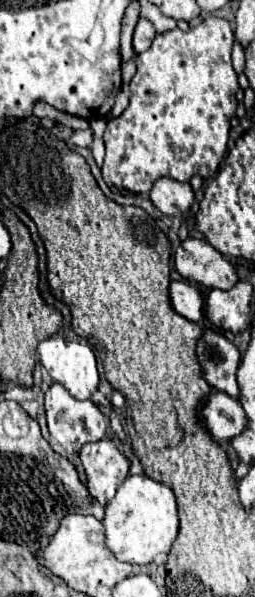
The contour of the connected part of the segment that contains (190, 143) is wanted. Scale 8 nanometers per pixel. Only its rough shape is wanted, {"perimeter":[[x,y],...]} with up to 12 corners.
{"perimeter":[[231,24],[157,34],[103,178],[211,178],[237,110]]}

